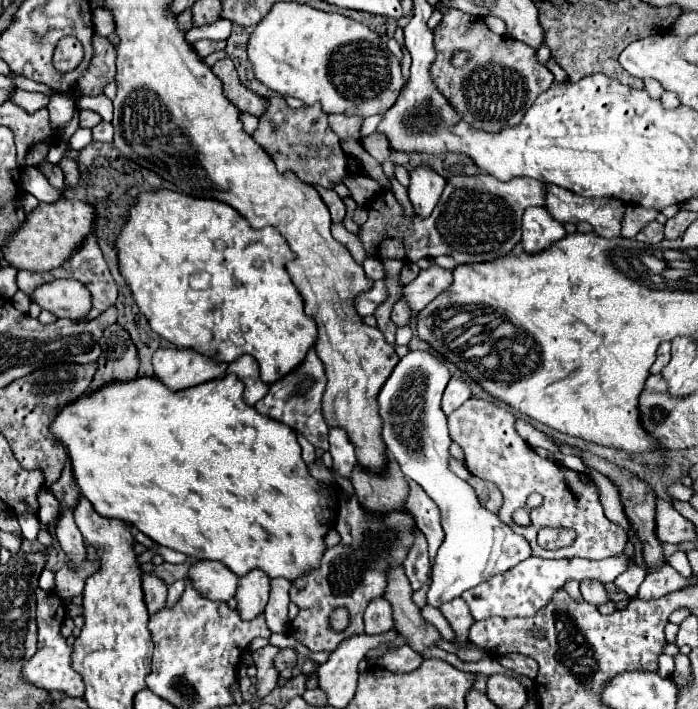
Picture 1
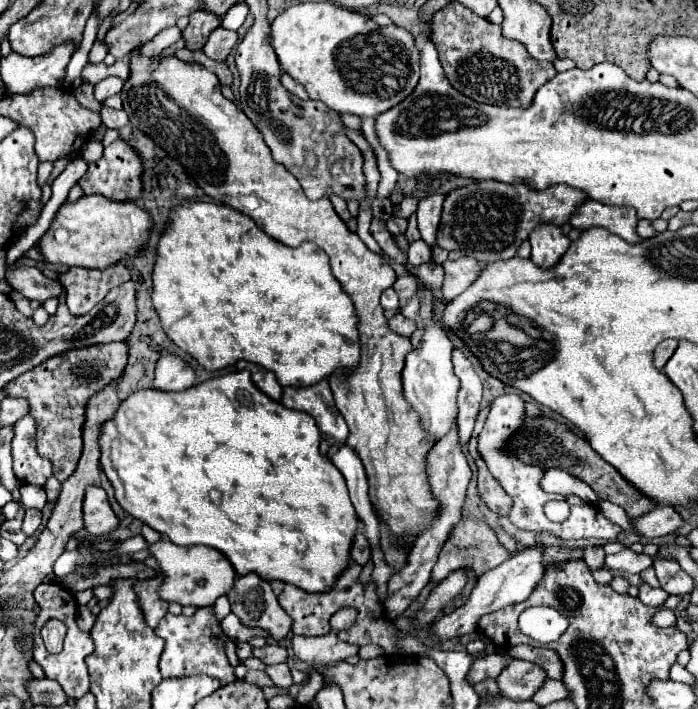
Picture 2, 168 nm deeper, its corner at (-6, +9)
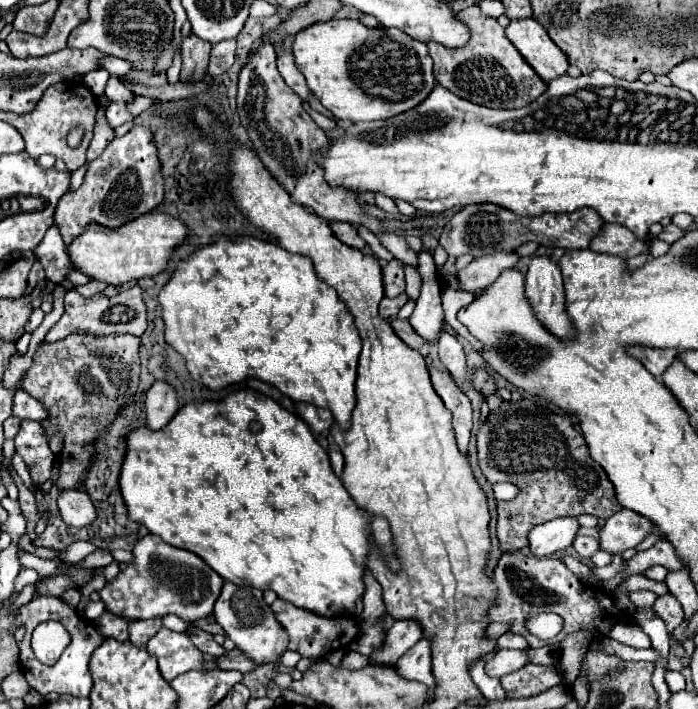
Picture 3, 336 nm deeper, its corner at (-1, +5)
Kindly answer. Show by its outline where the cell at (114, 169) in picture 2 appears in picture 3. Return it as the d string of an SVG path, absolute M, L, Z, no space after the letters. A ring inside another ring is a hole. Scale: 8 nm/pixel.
M135 126L125 136L115 138L105 152L89 164L87 176L79 190L65 194L55 210L55 226L61 232L65 246L83 234L87 224L99 224L105 228L119 228L141 214L155 210L165 200L163 172L159 152L153 140L153 132L143 126Z

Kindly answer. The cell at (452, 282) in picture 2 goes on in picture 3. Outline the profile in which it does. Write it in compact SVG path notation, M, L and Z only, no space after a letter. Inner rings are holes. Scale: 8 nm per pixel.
M493 252L487 256L475 258L465 270L459 270L457 274L459 286L467 292L487 288L495 282L495 278L499 278L503 270L515 268L519 258L521 256L517 252Z

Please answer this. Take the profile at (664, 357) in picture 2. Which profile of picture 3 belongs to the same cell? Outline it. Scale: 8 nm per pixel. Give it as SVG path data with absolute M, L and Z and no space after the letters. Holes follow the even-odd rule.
M629 346L627 354L637 358L657 380L677 358L677 350L673 348L649 348L649 346Z

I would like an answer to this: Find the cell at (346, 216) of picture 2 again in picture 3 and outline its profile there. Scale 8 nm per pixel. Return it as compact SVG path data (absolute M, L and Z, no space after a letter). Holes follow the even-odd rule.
M335 222L335 224L331 226L331 230L333 230L333 236L335 236L335 238L339 238L343 244L347 244L347 246L351 246L351 248L357 248L357 250L363 250L365 242L359 238L357 228L355 228L353 224Z

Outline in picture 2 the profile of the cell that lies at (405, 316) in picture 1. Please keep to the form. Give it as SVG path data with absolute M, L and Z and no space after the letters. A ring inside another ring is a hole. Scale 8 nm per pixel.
M404 274L394 282L394 290L400 298L400 308L404 308L408 304L408 300L416 294L416 284L418 284L418 280L410 274Z

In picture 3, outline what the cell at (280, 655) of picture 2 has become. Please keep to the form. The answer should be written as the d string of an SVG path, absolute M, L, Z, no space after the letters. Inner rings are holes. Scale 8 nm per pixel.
M227 650L223 656L217 656L217 668L219 670L239 670L241 674L247 674L253 670L251 662L247 662L247 658L243 658L243 654L239 654L237 650Z

